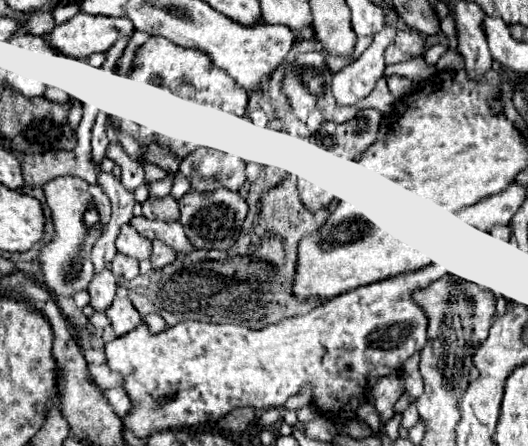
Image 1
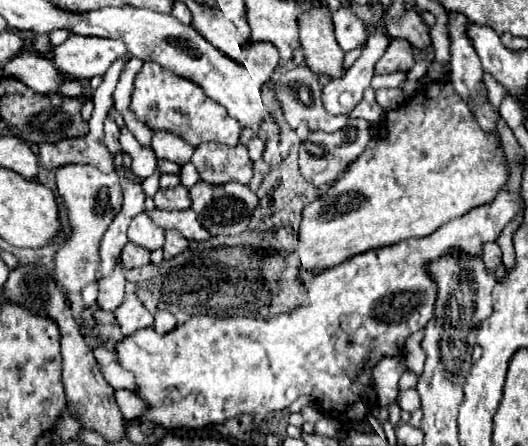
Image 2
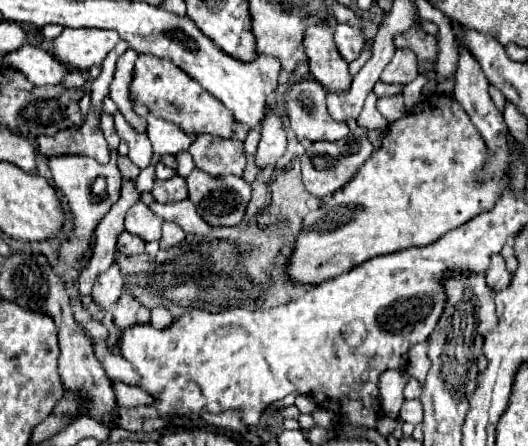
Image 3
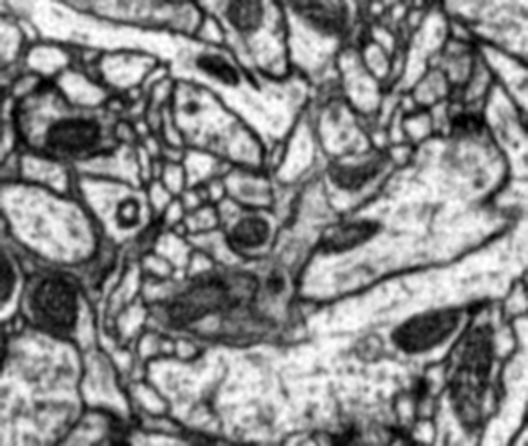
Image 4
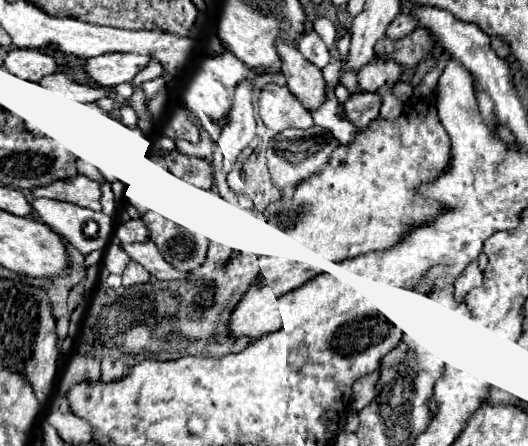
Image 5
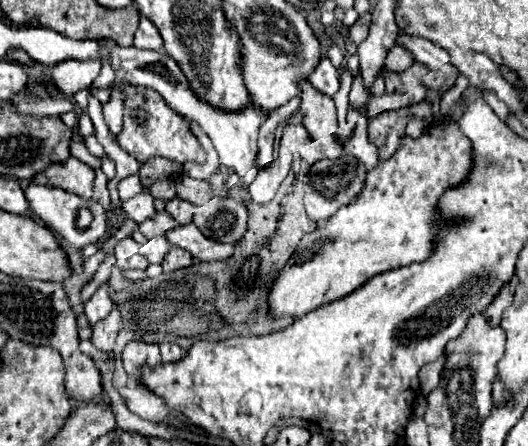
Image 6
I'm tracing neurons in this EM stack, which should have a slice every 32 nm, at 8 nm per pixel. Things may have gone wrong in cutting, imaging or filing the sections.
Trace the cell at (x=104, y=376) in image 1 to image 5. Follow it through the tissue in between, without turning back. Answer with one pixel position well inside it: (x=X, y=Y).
(x=74, y=432)

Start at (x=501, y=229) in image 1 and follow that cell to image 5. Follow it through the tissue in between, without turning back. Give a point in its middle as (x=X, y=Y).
(x=472, y=277)

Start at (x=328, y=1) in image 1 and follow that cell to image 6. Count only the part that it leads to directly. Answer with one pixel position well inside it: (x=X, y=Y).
(x=319, y=113)

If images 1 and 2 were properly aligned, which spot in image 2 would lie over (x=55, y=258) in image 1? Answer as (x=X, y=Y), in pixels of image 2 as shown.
(x=64, y=253)

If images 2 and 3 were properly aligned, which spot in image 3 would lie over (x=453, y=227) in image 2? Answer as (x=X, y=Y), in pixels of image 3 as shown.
(x=456, y=236)

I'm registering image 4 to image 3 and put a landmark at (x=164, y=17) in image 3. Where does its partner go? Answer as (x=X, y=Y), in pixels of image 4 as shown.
(x=203, y=45)

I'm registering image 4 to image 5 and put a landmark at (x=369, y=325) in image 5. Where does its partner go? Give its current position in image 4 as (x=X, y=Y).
(x=438, y=320)

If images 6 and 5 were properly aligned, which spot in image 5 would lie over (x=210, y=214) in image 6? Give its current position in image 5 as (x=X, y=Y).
(x=169, y=237)

